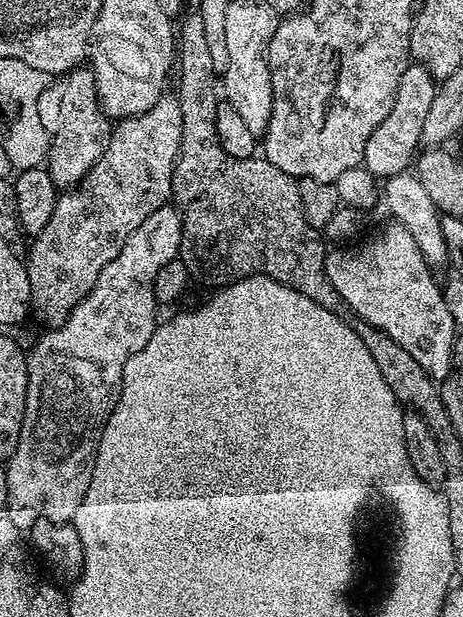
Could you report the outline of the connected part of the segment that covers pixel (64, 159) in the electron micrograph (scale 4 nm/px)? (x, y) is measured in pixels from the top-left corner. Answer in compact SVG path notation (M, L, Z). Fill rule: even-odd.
M81 65L63 76L60 87L60 112L56 115L56 131L51 132L46 156L46 170L57 189L71 189L90 173L92 166L102 157L108 144L110 120L100 109L94 73Z

